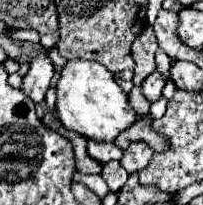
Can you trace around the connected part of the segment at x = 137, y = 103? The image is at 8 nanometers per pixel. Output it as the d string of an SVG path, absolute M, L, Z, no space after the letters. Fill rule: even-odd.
M133 87L133 89L131 89L131 93L129 93L129 101L131 101L131 107L137 111L139 119L141 119L141 115L145 115L145 113L149 111L149 107L151 107L151 103L145 99L145 95L141 93L139 87Z

